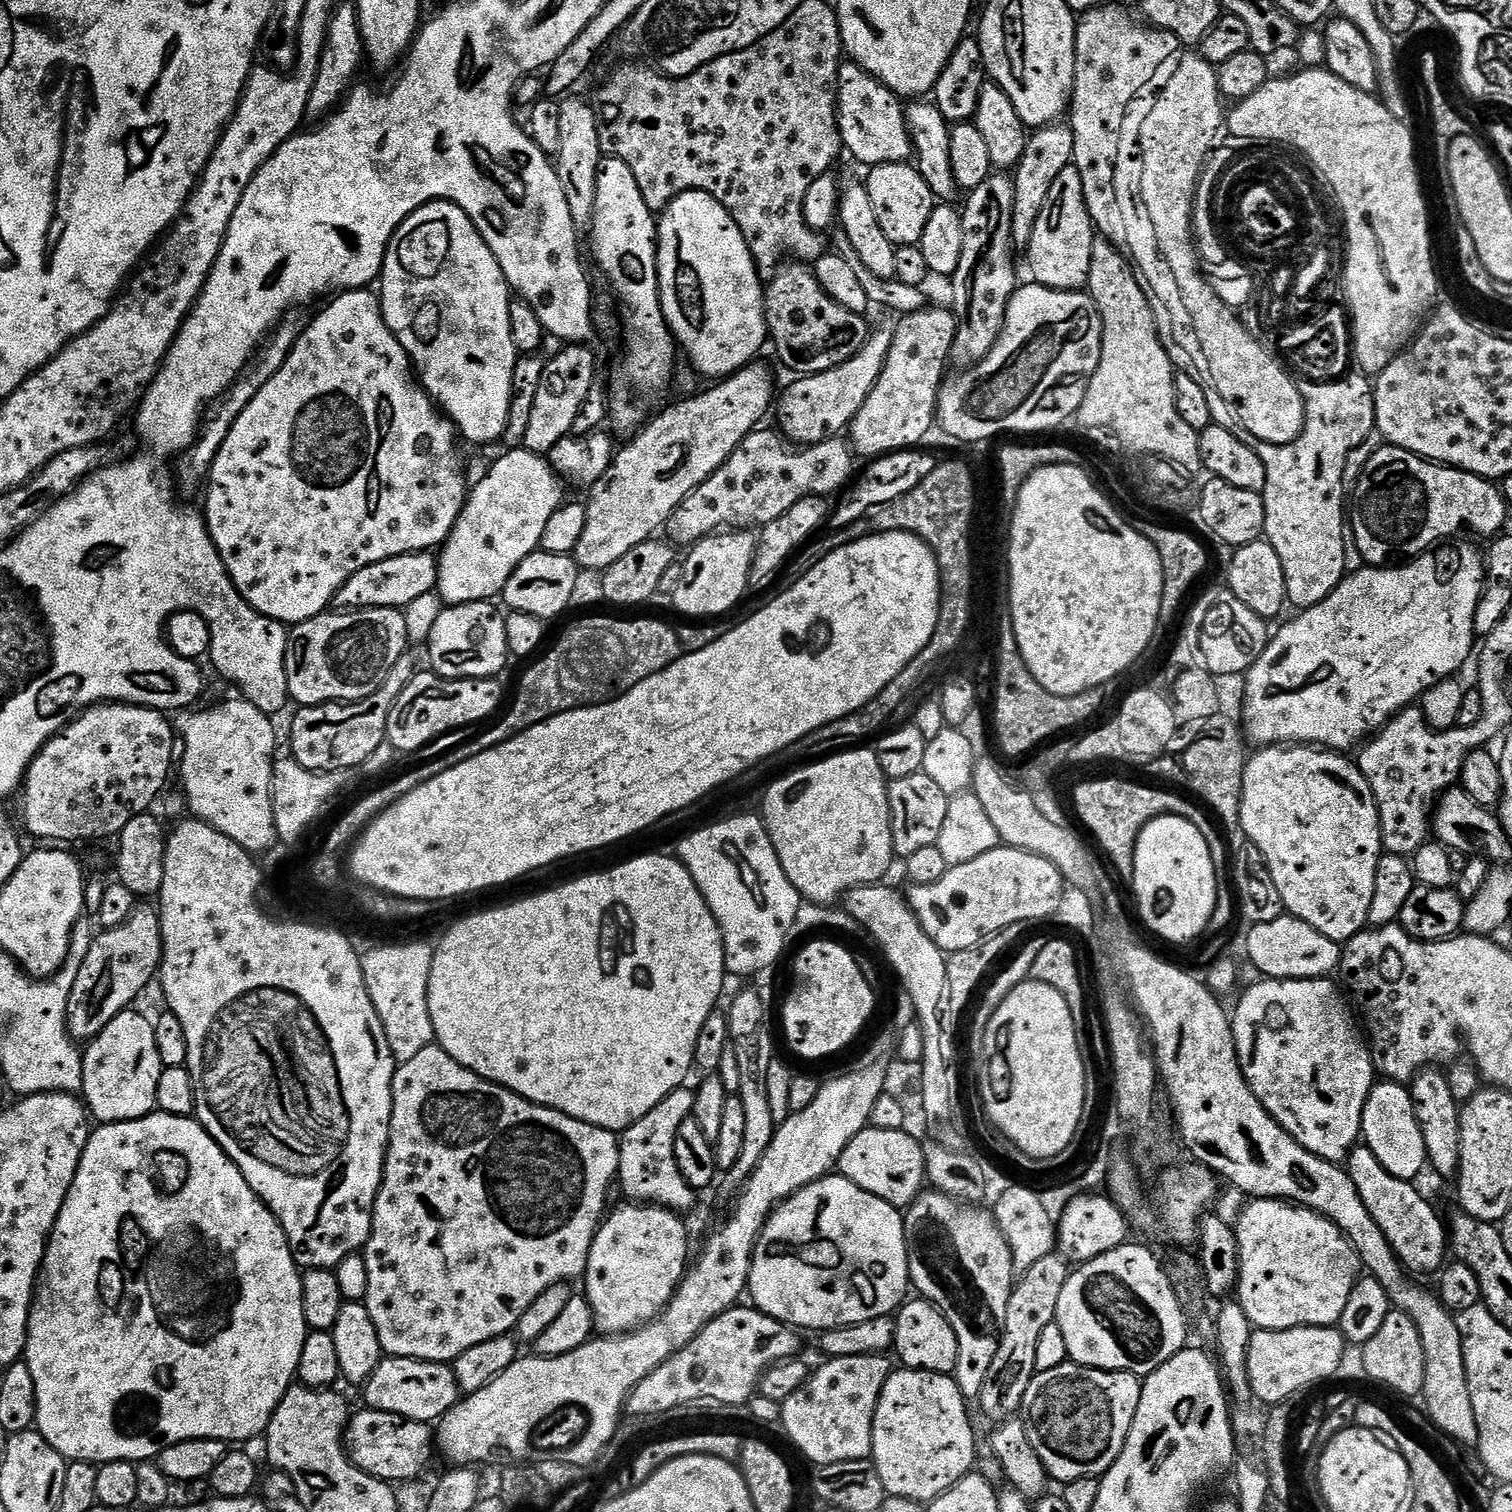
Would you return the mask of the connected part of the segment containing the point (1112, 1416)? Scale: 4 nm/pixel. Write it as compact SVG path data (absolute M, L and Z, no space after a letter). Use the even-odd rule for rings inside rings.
M1071 1362L1054 1370L1037 1372L1032 1377L1026 1390L1022 1419L1030 1446L1038 1450L1038 1458L1042 1458L1053 1481L1067 1482L1087 1476L1099 1478L1110 1470L1110 1466L1114 1466L1118 1454L1122 1454L1122 1446L1126 1446L1126 1434L1130 1434L1134 1414L1138 1414L1141 1387L1141 1377L1132 1372L1107 1372Z

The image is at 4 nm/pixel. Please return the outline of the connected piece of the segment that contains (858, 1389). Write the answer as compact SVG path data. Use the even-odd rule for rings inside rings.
M858 1354L850 1358L828 1358L807 1382L780 1405L780 1421L792 1444L812 1466L866 1460L872 1455L874 1414L882 1386L894 1364L884 1354Z

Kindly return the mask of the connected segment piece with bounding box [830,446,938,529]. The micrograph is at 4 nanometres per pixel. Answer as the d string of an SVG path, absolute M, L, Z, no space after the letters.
M917 446L875 457L869 463L872 465L855 477L854 483L847 489L848 497L837 508L835 505L830 516L831 527L838 529L850 526L861 520L874 506L882 506L882 502L894 502L894 498L902 498L902 494L910 494L910 490L914 490L914 486L918 486L918 482L922 482L922 478L926 478L926 474L930 474L930 470L934 470L938 463L938 457L934 453L923 452L924 450L923 447Z

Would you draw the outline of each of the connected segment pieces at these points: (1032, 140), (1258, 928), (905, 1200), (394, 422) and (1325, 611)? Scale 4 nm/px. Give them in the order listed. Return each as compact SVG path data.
M1068 122L1047 124L1031 133L1026 142L1026 150L1022 150L1022 158L1014 169L1014 204L1012 216L1012 242L1017 249L1027 249L1034 222L1042 210L1042 202L1046 202L1046 194L1050 194L1050 186L1054 186L1054 178L1062 174L1072 163L1074 154L1074 134Z
M1285 914L1274 922L1254 924L1247 930L1247 959L1258 966L1261 977L1274 980L1319 980L1331 977L1339 969L1341 945L1326 938L1326 934L1318 934L1314 926L1302 922L1297 916Z
M869 1126L848 1143L846 1150L842 1150L838 1172L854 1182L854 1186L904 1210L920 1195L926 1184L924 1144L916 1141L908 1130L878 1130Z
M345 290L328 302L324 312L318 313L301 331L278 374L274 374L274 378L270 378L270 382L254 394L250 406L238 414L230 434L226 434L226 442L222 442L214 458L212 471L206 477L208 497L202 507L210 538L242 598L246 598L254 610L279 620L285 626L295 626L324 615L335 601L340 587L351 576L358 574L362 566L411 552L439 549L452 532L466 499L464 464L456 449L458 433L452 421L414 379L412 361L396 335L386 326L384 315L380 312L379 295L372 290Z
M1460 544L1457 548L1444 548L1448 546L1440 546L1435 550L1429 550L1423 552L1421 556L1409 559L1407 562L1397 563L1395 566L1365 566L1360 568L1356 572L1348 572L1344 577L1344 581L1337 586L1333 592L1328 595L1327 598L1323 600L1322 603L1316 604L1312 608L1306 608L1295 613L1296 617L1293 618L1289 624L1284 624L1280 629L1273 631L1271 633L1268 645L1264 647L1264 653L1256 659L1254 666L1248 669L1246 673L1246 679L1243 681L1244 684L1244 724L1242 720L1242 732L1249 741L1251 739L1256 746L1319 746L1321 748L1327 748L1329 750L1348 750L1344 748L1355 749L1357 745L1361 742L1367 741L1369 737L1380 731L1397 712L1415 705L1419 701L1420 697L1424 695L1426 690L1430 690L1430 686L1434 686L1438 682L1442 682L1445 678L1452 678L1457 675L1456 671L1467 662L1468 659L1471 661L1474 656L1474 645L1477 643L1478 637L1474 630L1474 614L1478 610L1478 602L1480 601L1480 596L1484 592L1484 585L1486 580L1486 560L1476 548L1471 548L1468 544Z

